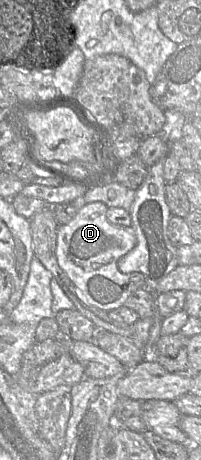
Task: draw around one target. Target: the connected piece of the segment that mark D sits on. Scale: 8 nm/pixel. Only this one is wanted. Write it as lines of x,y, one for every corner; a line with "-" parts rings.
102,202
86,203
77,215
57,230
56,258
78,292
91,305
107,313
124,305
128,296
144,287
140,272
122,273
118,261
137,243
132,226
110,223
106,217
108,207

